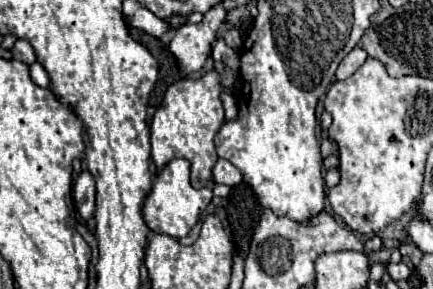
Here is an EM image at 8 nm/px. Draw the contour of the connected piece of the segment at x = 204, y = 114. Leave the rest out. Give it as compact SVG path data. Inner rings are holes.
M214 68L198 80L182 78L166 90L163 108L160 106L156 110L150 123L150 142L152 142L154 164L160 168L172 158L186 158L191 164L192 186L197 189L208 186L212 168L218 160L218 154L214 148L214 136L224 122L224 106L220 100L222 92L226 92L222 84L222 74ZM156 138L166 138L166 140L156 140Z

